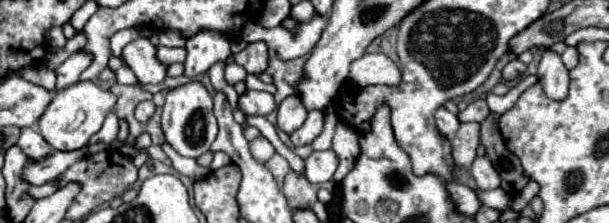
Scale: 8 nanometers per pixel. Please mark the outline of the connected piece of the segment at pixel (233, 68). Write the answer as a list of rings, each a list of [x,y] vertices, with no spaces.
[[[232,54],[228,56],[228,60],[226,60],[226,68],[224,68],[224,70],[230,70],[230,84],[236,84],[236,82],[240,82],[240,80],[246,78],[244,68],[238,66],[238,64],[234,62],[234,56],[232,56]]]

